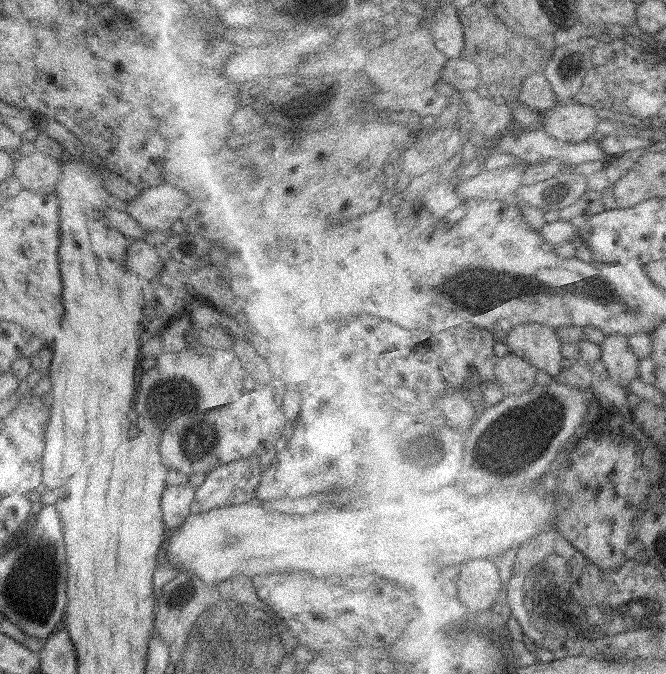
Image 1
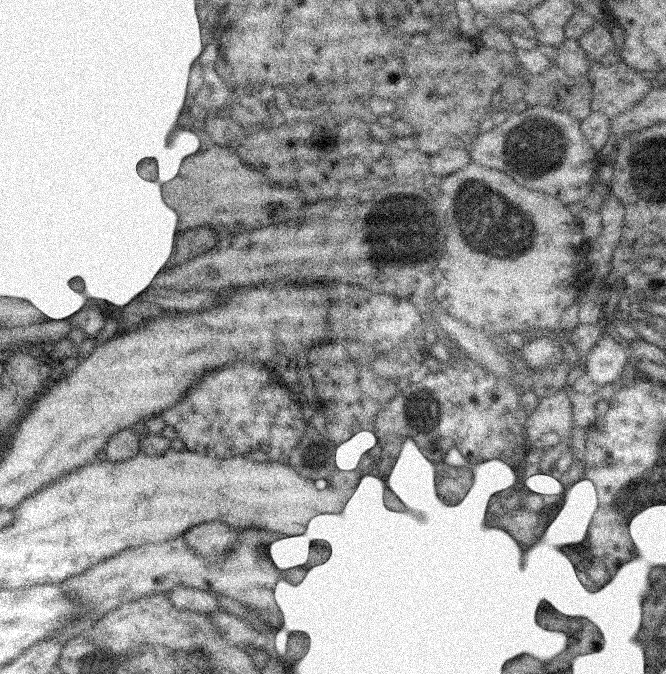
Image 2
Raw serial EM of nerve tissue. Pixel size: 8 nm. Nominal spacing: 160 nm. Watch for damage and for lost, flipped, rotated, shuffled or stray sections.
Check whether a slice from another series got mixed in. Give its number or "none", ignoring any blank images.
none

